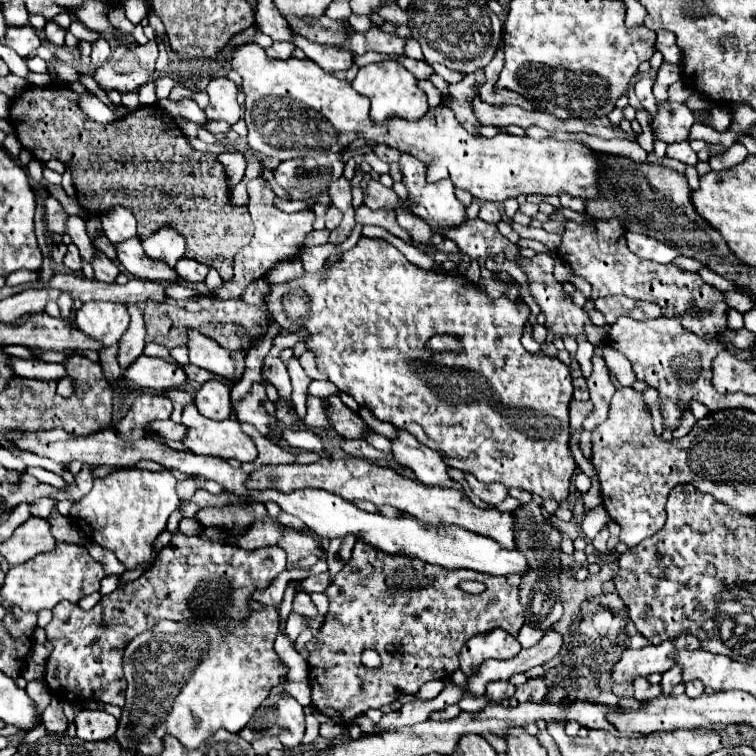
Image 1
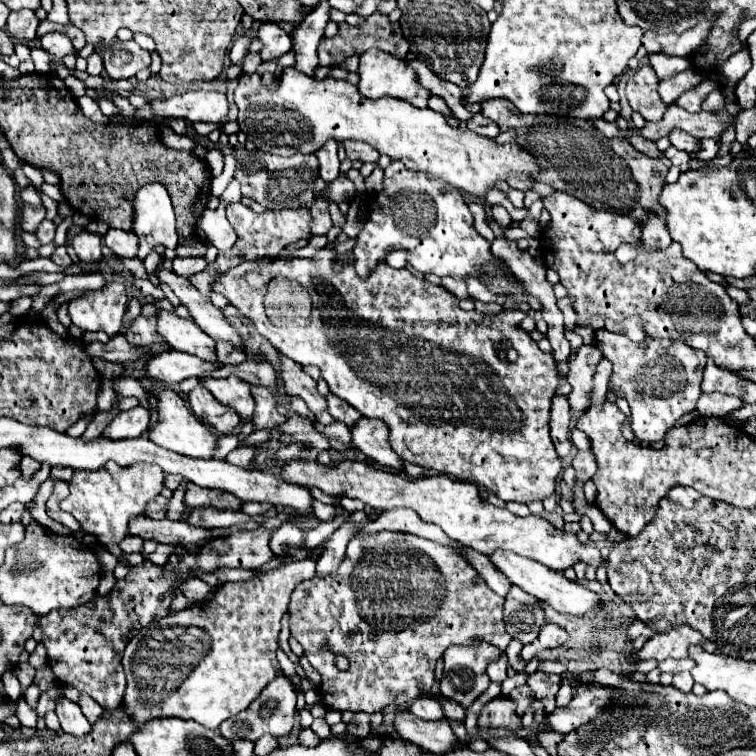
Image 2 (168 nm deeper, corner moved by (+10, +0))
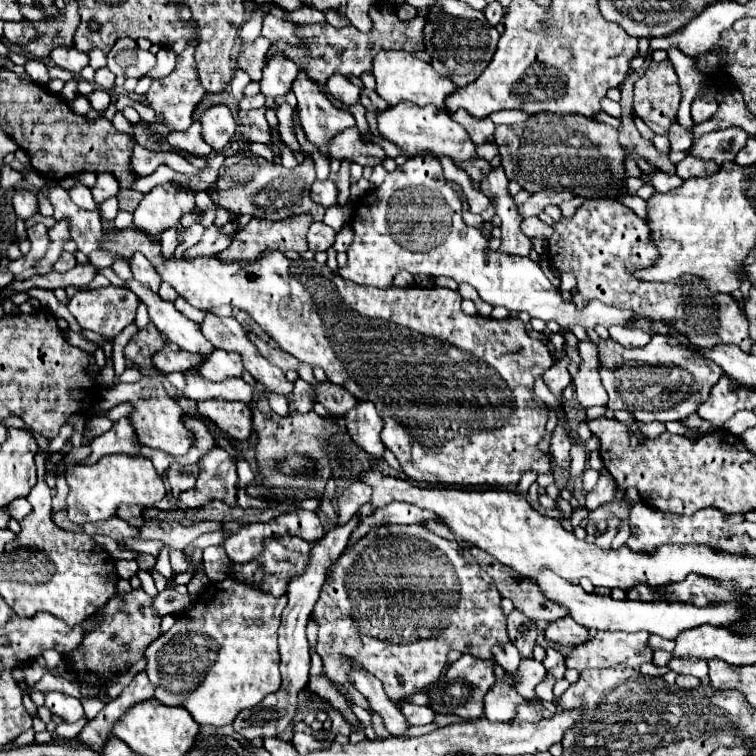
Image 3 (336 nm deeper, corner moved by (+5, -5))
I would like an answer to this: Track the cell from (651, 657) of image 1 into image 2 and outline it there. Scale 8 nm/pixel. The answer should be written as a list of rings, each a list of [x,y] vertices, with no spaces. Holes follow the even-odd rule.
[[[678,626],[670,632],[658,632],[654,634],[640,652],[636,652],[642,660],[654,658],[654,660],[666,660],[666,658],[686,658],[690,646],[702,646],[708,652],[718,652],[716,644],[712,644],[708,638],[704,638],[698,630],[690,626]]]

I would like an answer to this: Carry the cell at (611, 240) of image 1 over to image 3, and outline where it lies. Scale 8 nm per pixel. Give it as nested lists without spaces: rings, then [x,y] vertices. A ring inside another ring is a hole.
[[[587,199],[581,207],[577,207],[577,211],[571,217],[561,215],[561,219],[553,223],[553,229],[555,229],[553,235],[547,239],[547,255],[551,259],[551,265],[557,269],[557,273],[571,273],[577,277],[577,295],[573,295],[573,301],[579,309],[583,309],[589,301],[599,299],[605,305],[631,311],[633,313],[631,325],[635,325],[635,329],[643,329],[651,333],[653,323],[669,321],[673,329],[681,333],[697,349],[711,349],[721,343],[733,343],[741,351],[751,353],[753,339],[749,337],[747,331],[747,319],[731,295],[709,291],[707,285],[699,279],[695,279],[693,287],[689,287],[675,283],[647,283],[633,275],[635,271],[653,265],[659,259],[659,251],[655,249],[657,247],[655,241],[651,241],[649,225],[643,219],[639,219],[629,207],[611,199]]]

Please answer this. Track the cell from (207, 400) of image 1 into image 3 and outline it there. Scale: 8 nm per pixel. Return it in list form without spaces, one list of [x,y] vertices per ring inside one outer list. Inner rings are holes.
[[[199,401],[197,413],[213,421],[225,435],[235,441],[245,441],[251,435],[251,409],[243,403],[229,403],[229,401]]]

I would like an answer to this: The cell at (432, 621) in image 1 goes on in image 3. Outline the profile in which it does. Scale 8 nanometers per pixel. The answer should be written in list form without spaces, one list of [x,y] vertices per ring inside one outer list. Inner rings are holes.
[[[385,525],[371,529],[351,549],[347,549],[323,585],[323,593],[313,609],[313,619],[319,625],[315,653],[323,659],[325,675],[341,685],[347,703],[355,704],[373,713],[371,705],[350,683],[347,672],[351,661],[365,665],[375,675],[391,701],[401,705],[407,697],[437,683],[447,663],[447,651],[457,649],[481,659],[493,659],[491,649],[509,641],[505,629],[505,615],[501,609],[501,593],[477,561],[457,541],[433,535],[421,525]]]

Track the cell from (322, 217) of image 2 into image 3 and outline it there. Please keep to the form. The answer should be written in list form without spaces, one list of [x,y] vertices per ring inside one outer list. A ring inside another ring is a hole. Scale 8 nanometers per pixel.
[[[313,223],[307,241],[311,251],[327,251],[335,243],[335,231],[325,223]]]

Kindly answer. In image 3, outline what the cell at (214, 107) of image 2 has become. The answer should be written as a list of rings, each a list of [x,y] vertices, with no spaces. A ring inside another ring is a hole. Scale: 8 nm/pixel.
[[[213,105],[199,117],[203,125],[203,137],[211,143],[211,147],[219,153],[235,135],[235,119],[225,105]]]

